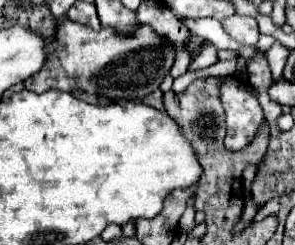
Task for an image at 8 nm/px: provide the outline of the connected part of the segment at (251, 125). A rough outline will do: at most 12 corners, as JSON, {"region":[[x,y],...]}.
{"region":[[240,78],[220,84],[226,148],[246,148],[266,120]]}

